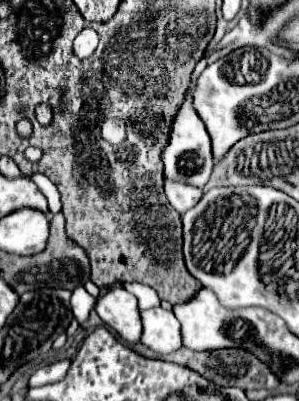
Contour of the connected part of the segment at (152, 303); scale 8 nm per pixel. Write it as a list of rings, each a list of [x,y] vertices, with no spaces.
[[[124,283],[124,287],[138,299],[138,307],[140,307],[142,311],[160,305],[160,299],[158,299],[156,291],[152,291],[150,287],[140,285],[140,283]]]

